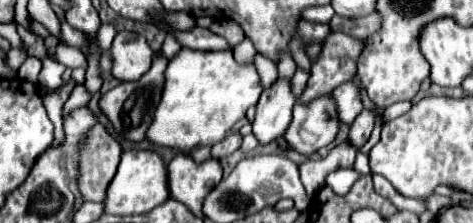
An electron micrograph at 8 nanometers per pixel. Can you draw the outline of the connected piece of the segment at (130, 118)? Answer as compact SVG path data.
M157 53L153 57L153 65L151 69L133 83L119 83L117 87L113 87L111 91L107 91L105 95L101 95L99 99L99 109L101 113L109 119L109 123L113 125L115 133L127 141L143 141L145 131L149 127L149 123L153 121L153 111L161 99L161 89L163 89L163 71L167 67L167 59Z

